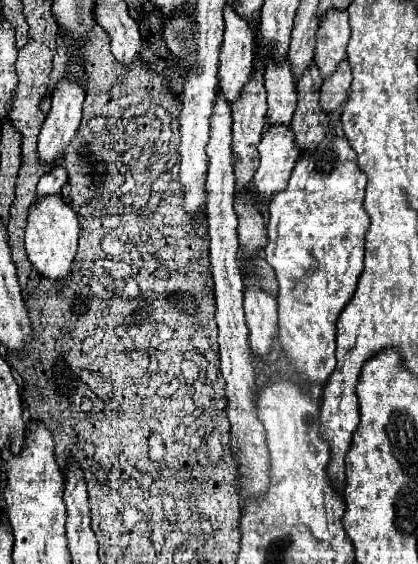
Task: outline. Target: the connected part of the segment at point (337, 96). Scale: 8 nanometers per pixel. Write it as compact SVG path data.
M344 60L342 64L338 64L334 76L330 76L330 80L326 80L322 84L322 88L320 88L320 108L324 112L334 112L340 104L344 104L344 100L348 98L350 82L352 82L350 66Z

